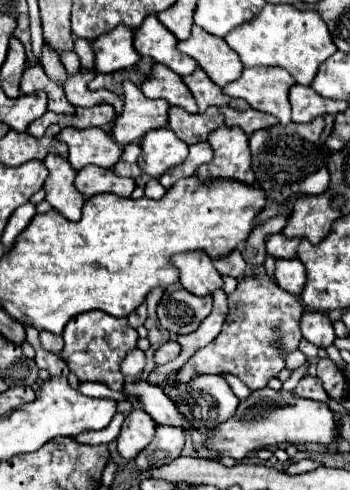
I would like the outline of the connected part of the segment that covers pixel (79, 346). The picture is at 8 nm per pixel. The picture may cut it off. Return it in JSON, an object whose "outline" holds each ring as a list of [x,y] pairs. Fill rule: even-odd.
{"outline":[[[87,311],[85,315],[77,315],[77,319],[69,321],[69,327],[63,331],[65,347],[61,355],[69,363],[69,369],[79,377],[79,381],[97,381],[107,387],[121,391],[123,375],[119,371],[125,355],[137,345],[137,331],[129,327],[127,319],[113,319],[103,311]]]}

